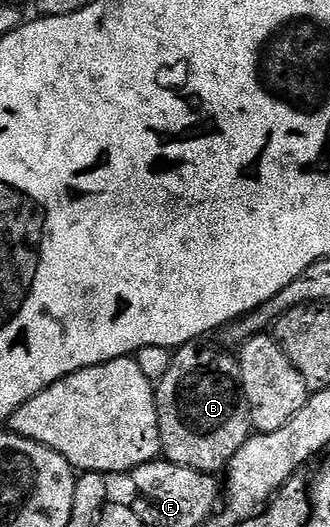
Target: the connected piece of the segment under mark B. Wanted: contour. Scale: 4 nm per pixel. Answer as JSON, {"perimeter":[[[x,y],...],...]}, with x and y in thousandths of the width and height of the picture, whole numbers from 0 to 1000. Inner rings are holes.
{"perimeter":[[[561,655],[524,672],[515,702],[470,729],[485,844],[506,877],[573,886],[609,898],[667,898],[733,852],[758,829],[764,801],[752,797],[752,770],[739,759],[739,740],[727,734],[727,691],[712,679],[676,674],[642,658]]]}

